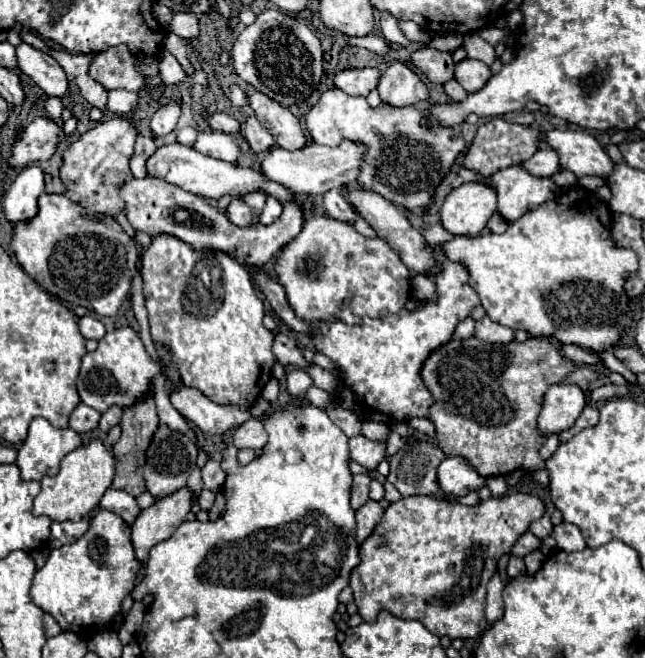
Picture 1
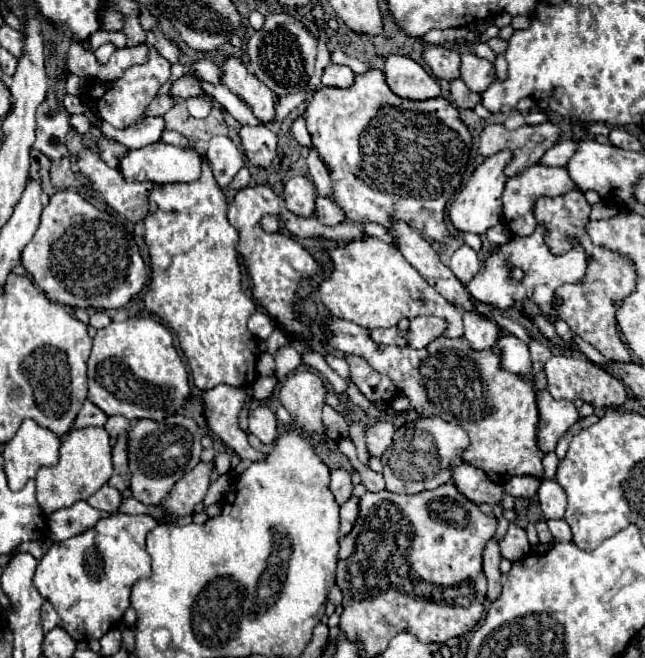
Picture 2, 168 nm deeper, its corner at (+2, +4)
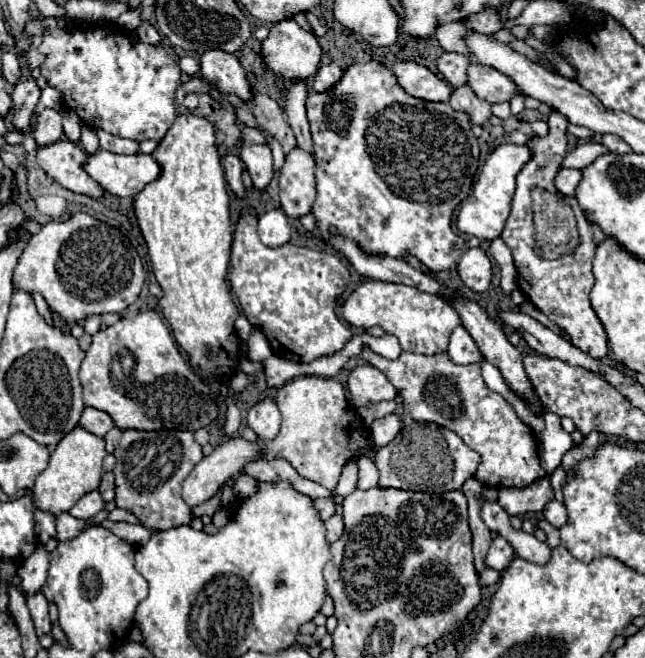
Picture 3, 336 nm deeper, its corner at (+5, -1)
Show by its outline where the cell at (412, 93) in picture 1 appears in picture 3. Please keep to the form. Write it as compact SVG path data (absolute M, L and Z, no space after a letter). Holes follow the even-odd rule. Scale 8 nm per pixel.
M396 62L392 66L392 74L396 76L398 84L414 98L430 100L430 102L448 102L450 100L450 86L432 74L428 68L416 62Z

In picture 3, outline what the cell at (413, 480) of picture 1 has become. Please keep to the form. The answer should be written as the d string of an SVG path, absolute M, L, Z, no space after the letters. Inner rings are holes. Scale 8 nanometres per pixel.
M432 422L406 424L396 438L374 454L374 462L380 470L380 488L398 488L410 492L450 492L460 490L462 484L474 476L480 454L470 450L460 436L448 428L440 428Z

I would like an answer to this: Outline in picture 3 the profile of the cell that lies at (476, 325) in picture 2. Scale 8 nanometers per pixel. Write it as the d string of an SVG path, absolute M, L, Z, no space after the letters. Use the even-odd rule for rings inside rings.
M458 326L452 336L450 336L450 346L448 346L448 356L454 364L472 364L472 362L482 362L482 354L476 348L476 342L468 334L464 326Z

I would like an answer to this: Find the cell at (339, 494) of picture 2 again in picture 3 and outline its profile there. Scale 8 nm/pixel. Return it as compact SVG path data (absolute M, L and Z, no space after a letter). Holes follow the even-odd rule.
M330 496L330 498L316 498L316 500L314 500L314 504L316 504L316 510L324 516L324 520L328 520L328 518L336 512L334 496Z

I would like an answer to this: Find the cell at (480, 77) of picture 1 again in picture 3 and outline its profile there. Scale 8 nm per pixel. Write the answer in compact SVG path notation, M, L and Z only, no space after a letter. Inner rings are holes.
M472 62L468 68L468 86L480 100L486 100L490 104L510 100L514 94L518 94L516 84L512 84L508 76L478 62Z

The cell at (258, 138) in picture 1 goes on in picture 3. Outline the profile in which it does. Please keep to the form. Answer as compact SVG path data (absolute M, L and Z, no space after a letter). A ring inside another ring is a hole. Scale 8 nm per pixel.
M242 144L240 158L246 164L246 170L254 182L254 188L262 190L268 186L274 174L272 166L272 152L266 144Z

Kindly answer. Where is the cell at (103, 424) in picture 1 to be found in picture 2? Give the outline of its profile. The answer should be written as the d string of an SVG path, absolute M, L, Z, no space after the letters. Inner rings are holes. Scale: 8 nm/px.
M113 415L113 417L109 417L109 419L107 419L105 431L107 431L111 437L119 437L119 435L127 433L129 425L131 425L131 421L129 421L129 419L125 419L125 417L121 417L121 415Z

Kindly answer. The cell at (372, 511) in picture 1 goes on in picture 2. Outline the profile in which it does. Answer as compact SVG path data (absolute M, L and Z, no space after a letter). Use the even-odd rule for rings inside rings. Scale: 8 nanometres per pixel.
M351 497L347 503L341 505L341 529L339 529L339 535L345 537L353 523L357 521L357 513L359 513L359 499L357 497Z

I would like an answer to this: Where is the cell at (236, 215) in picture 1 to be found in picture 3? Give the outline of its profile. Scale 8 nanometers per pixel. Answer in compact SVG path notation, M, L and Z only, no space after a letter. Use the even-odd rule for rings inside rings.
M246 208L236 222L230 260L230 286L238 302L260 332L266 334L272 350L280 358L292 362L312 362L324 354L334 354L346 340L352 338L350 326L344 324L336 312L336 298L344 292L350 272L336 254L316 252L294 244L278 248L264 246L256 232L258 212Z

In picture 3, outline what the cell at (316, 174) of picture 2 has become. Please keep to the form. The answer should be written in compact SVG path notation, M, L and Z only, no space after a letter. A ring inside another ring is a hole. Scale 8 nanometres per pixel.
M296 80L294 86L288 88L286 92L286 106L284 106L284 112L288 114L288 122L290 122L290 128L294 130L296 134L296 140L298 140L298 148L306 150L306 152L314 152L312 150L312 136L310 136L310 130L308 130L308 118L306 118L306 84L302 80Z

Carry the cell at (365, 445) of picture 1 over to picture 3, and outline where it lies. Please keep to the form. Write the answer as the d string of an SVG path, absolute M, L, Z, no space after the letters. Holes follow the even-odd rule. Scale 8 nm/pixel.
M388 414L388 416L384 416L384 418L374 420L374 422L370 424L370 428L368 428L368 434L370 434L372 444L374 444L376 448L382 448L382 446L386 446L388 442L394 440L394 436L400 432L400 428L402 428L400 418L398 418L396 414Z

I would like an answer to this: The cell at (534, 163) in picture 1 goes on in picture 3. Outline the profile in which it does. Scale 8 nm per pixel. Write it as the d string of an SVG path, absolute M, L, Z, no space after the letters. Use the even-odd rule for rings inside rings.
M596 142L580 144L566 154L566 158L562 160L562 168L578 168L578 170L586 168L596 156L600 156L604 152L608 152L608 150L602 144L596 144Z

